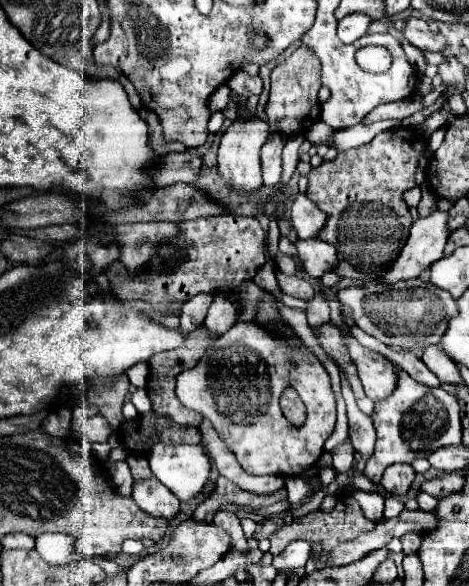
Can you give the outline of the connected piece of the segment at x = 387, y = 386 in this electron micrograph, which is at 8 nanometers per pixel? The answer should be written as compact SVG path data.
M341 314L343 318L343 338L345 338L345 346L351 354L351 360L355 362L357 370L359 370L359 378L363 382L365 394L371 400L379 400L379 398L387 398L395 386L397 386L397 366L391 364L389 360L385 360L381 354L365 350L351 334L349 326L347 326L347 318Z

